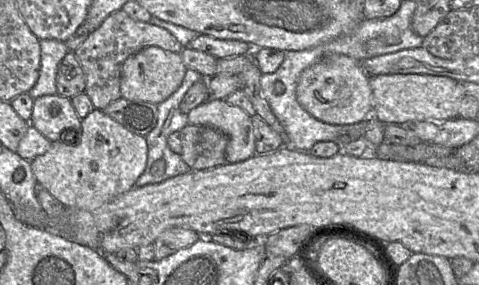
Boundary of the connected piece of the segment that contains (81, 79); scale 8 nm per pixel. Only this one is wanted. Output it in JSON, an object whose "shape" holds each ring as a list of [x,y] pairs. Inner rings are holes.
{"shape":[[[68,51],[56,72],[57,94],[72,98],[85,92],[86,79],[74,51]]]}

